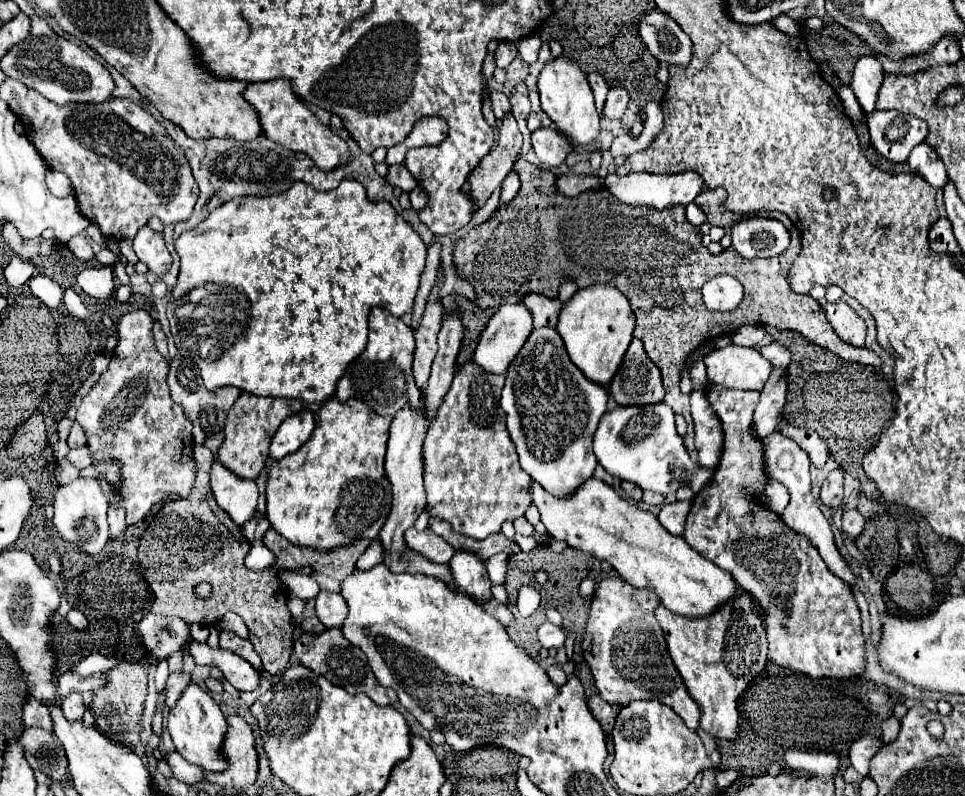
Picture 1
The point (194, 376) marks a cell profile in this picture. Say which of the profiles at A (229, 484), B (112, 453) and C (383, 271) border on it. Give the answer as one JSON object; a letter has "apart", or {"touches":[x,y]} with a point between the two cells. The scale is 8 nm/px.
{"A":"apart","B":{"touches":[179,404]},"C":{"touches":[203,380]}}

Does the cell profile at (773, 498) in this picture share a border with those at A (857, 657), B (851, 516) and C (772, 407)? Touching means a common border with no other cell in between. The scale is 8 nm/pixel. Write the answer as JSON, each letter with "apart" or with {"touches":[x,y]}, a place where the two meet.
{"A":{"touches":[763,503]},"B":"apart","C":"apart"}

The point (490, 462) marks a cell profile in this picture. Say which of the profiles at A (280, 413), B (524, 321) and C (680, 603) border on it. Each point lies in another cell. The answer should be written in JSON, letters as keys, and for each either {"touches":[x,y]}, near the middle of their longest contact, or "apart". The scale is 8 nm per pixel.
{"A":"apart","B":{"touches":[486,370]},"C":{"touches":[528,493]}}

